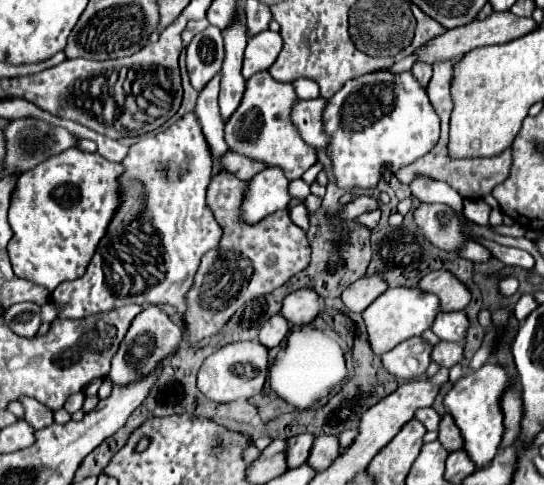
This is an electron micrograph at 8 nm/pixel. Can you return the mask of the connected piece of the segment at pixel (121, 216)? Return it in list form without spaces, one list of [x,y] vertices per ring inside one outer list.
[[[187,112],[175,124],[155,136],[139,138],[129,148],[129,154],[121,164],[125,172],[119,178],[119,208],[115,210],[107,234],[99,242],[87,272],[73,282],[59,284],[51,292],[51,302],[57,306],[59,318],[79,320],[127,304],[171,304],[177,306],[177,314],[181,318],[185,312],[185,292],[193,284],[201,256],[219,246],[223,230],[205,198],[209,180],[213,176],[213,156],[195,112]]]

